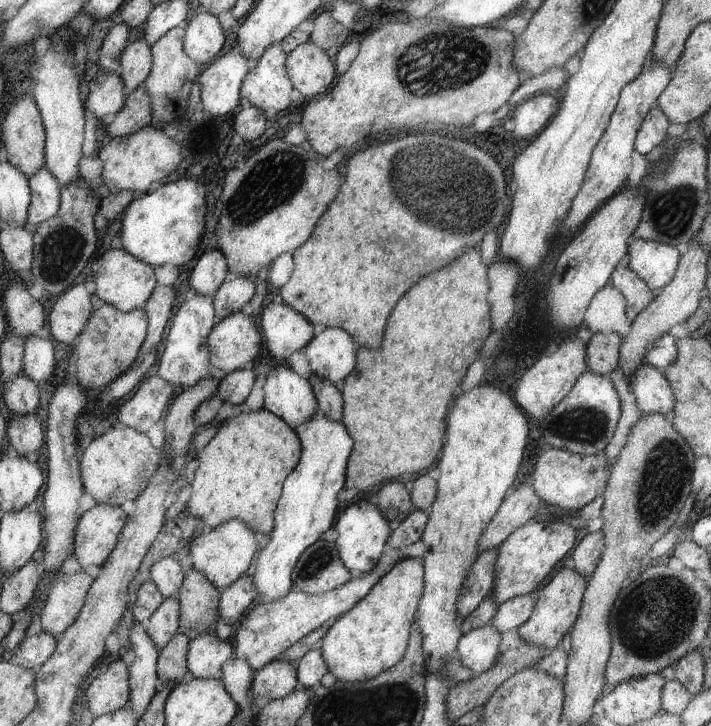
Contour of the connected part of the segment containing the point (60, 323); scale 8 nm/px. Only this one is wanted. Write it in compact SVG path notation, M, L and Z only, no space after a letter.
M84 284L73 285L59 296L48 316L52 338L62 344L76 343L94 310L93 296Z

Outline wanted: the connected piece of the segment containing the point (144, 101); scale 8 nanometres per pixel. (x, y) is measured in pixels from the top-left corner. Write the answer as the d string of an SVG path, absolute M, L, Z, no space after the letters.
M141 86L129 92L122 110L108 119L105 127L109 138L122 138L147 128L150 122L152 122L152 104L148 92Z

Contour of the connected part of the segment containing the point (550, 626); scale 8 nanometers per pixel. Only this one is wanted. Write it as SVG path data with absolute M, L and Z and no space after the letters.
M564 567L556 572L552 580L547 581L542 589L540 597L535 602L534 614L526 624L520 625L517 629L520 638L528 645L533 644L551 651L560 644L564 634L570 628L574 628L576 618L579 618L578 610L582 608L584 590L587 590L586 578L579 572Z

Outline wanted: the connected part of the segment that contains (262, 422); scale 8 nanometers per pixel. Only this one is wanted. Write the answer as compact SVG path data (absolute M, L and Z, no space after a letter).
M261 408L258 411L244 413L240 412L238 416L234 416L234 418L228 418L224 424L221 424L216 429L217 432L212 440L210 440L210 442L202 450L198 452L196 451L195 457L198 461L198 468L196 468L194 480L192 480L190 484L192 489L192 496L190 496L190 501L188 504L188 510L190 511L190 514L192 514L195 520L202 521L206 529L216 528L228 520L240 519L246 522L246 524L248 524L248 528L252 528L255 533L262 532L262 534L270 535L274 530L275 510L278 506L280 496L283 496L284 480L287 480L288 475L290 475L299 464L301 456L301 442L297 432L282 417L278 417L275 415L275 413L272 413L264 408Z

